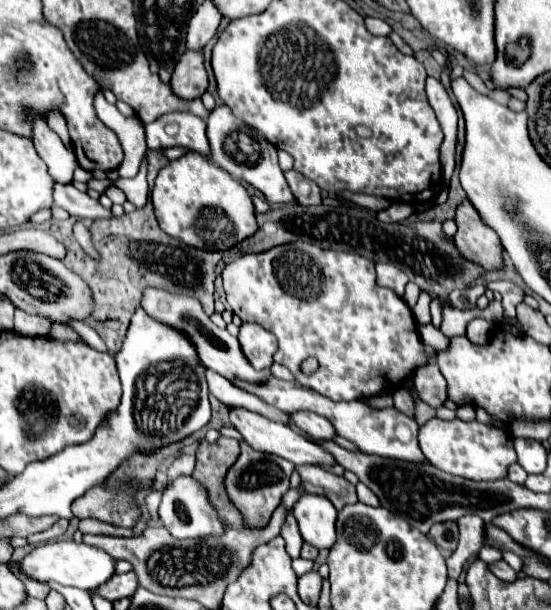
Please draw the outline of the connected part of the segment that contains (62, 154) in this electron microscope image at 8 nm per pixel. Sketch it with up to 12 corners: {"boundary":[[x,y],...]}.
{"boundary":[[33,119],[33,143],[55,183],[69,185],[79,167],[75,153]]}

